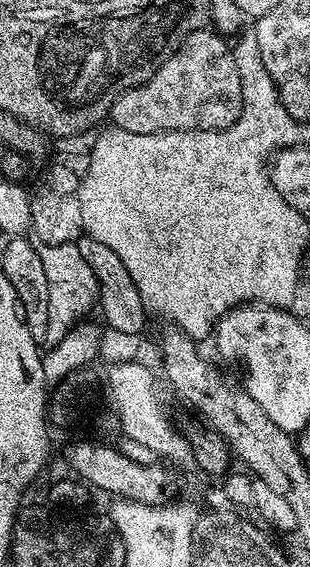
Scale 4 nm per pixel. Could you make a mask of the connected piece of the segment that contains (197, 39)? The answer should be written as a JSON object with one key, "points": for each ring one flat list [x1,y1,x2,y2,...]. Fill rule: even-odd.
{"points":[[211,29,195,31,192,35,187,36,187,38,183,40,182,45,159,66,157,73,153,73,153,77,149,82,143,83,140,87,131,87,128,91,123,91,116,97,111,106,111,113,109,116,110,122,121,129,129,129,129,133,157,133,158,131,222,131,229,125,235,123,243,108,243,98,241,97,241,89,243,86,241,85,240,73,237,71,234,50,230,47,229,43,228,45,226,43,228,42,223,35]]}

